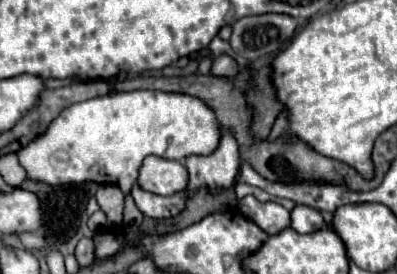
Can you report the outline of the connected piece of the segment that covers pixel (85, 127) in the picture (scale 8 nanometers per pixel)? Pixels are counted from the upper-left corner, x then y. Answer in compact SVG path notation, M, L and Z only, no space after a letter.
M131 90L131 92L111 92L107 96L97 96L95 100L85 100L65 108L43 134L39 134L31 144L17 152L19 164L25 168L29 180L39 180L49 186L63 184L119 184L125 196L131 192L137 170L145 156L159 156L165 160L183 160L191 154L211 154L219 144L219 122L215 114L205 106L203 100L187 94L169 94L157 90Z

